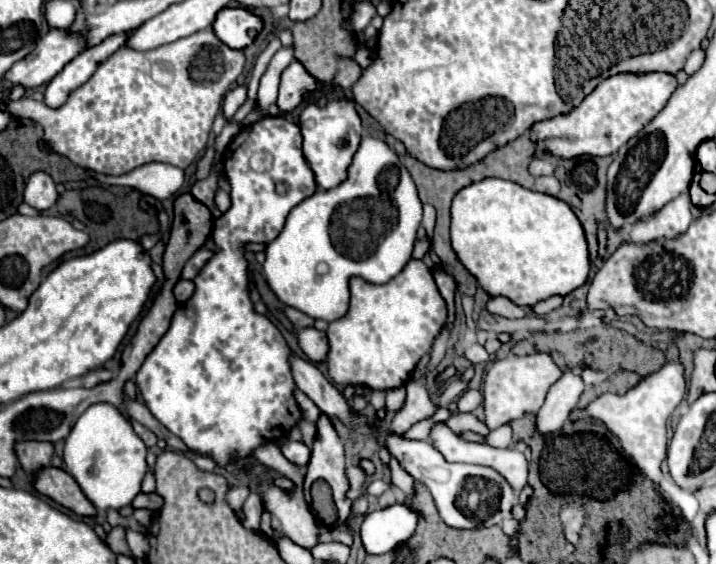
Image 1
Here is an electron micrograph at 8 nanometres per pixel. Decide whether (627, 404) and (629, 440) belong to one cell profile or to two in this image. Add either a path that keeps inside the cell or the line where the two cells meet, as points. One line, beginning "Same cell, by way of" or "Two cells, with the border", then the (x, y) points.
Same cell, by way of (627, 422)

